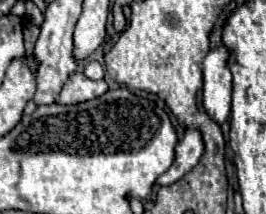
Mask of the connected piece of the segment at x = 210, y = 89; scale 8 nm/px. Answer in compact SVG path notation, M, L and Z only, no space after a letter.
M224 45L214 47L204 57L204 89L202 101L206 113L216 121L224 123L230 115L230 93L232 93L232 75L228 69L230 53Z

